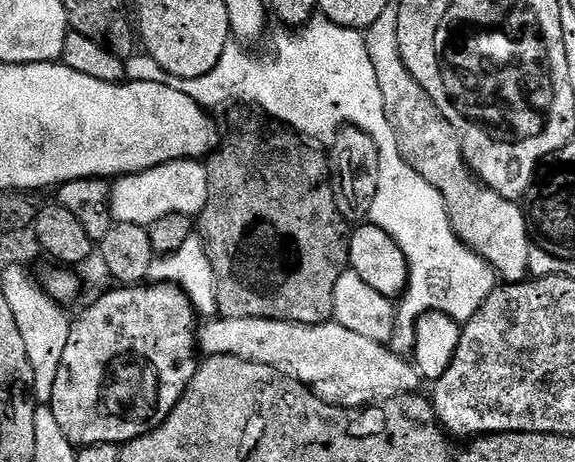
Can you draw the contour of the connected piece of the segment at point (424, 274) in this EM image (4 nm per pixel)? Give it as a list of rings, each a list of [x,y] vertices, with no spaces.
[[[322,16],[312,17],[311,21],[306,26],[296,29],[294,32],[283,32],[287,34],[279,34],[275,38],[275,47],[272,48],[271,54],[250,54],[246,50],[246,45],[243,44],[229,44],[225,48],[225,52],[221,52],[221,60],[217,60],[217,68],[213,68],[213,72],[205,72],[205,76],[197,76],[196,78],[175,78],[169,72],[165,72],[165,68],[161,68],[161,64],[157,64],[157,60],[153,60],[145,52],[136,52],[126,59],[125,62],[125,78],[128,82],[148,82],[149,84],[165,84],[177,88],[177,92],[185,92],[185,96],[189,96],[189,100],[193,100],[198,106],[206,108],[208,111],[215,112],[218,106],[231,106],[234,102],[244,102],[247,106],[256,106],[259,110],[264,110],[271,118],[276,118],[276,123],[282,124],[288,131],[294,132],[304,139],[315,140],[311,138],[323,138],[327,134],[327,125],[331,122],[331,113],[336,110],[341,117],[344,118],[348,127],[356,130],[364,130],[365,133],[370,134],[376,143],[387,142],[381,146],[381,154],[379,160],[379,177],[377,179],[377,192],[375,199],[371,205],[371,213],[369,215],[370,221],[377,228],[381,228],[389,236],[393,236],[395,243],[401,248],[401,252],[405,252],[407,257],[407,289],[403,291],[401,297],[397,302],[397,313],[395,315],[395,325],[391,335],[390,345],[394,347],[398,353],[407,356],[414,351],[415,348],[415,321],[421,316],[425,316],[429,312],[444,313],[449,316],[454,322],[460,324],[468,322],[469,319],[477,312],[477,308],[481,308],[481,304],[485,304],[485,300],[491,293],[495,291],[497,285],[497,275],[491,269],[491,265],[486,262],[481,256],[477,256],[471,251],[469,247],[464,244],[462,240],[453,232],[451,221],[449,220],[449,212],[445,208],[445,200],[441,196],[441,192],[437,192],[437,188],[433,188],[433,184],[429,184],[429,180],[425,180],[425,176],[421,176],[417,172],[413,172],[413,168],[409,163],[399,155],[399,149],[394,142],[395,137],[391,131],[391,126],[387,123],[385,116],[385,104],[381,96],[381,84],[377,84],[377,72],[373,72],[373,60],[369,60],[369,48],[367,47],[366,37],[360,31],[350,30],[344,26],[338,26],[329,21],[328,18]]]

